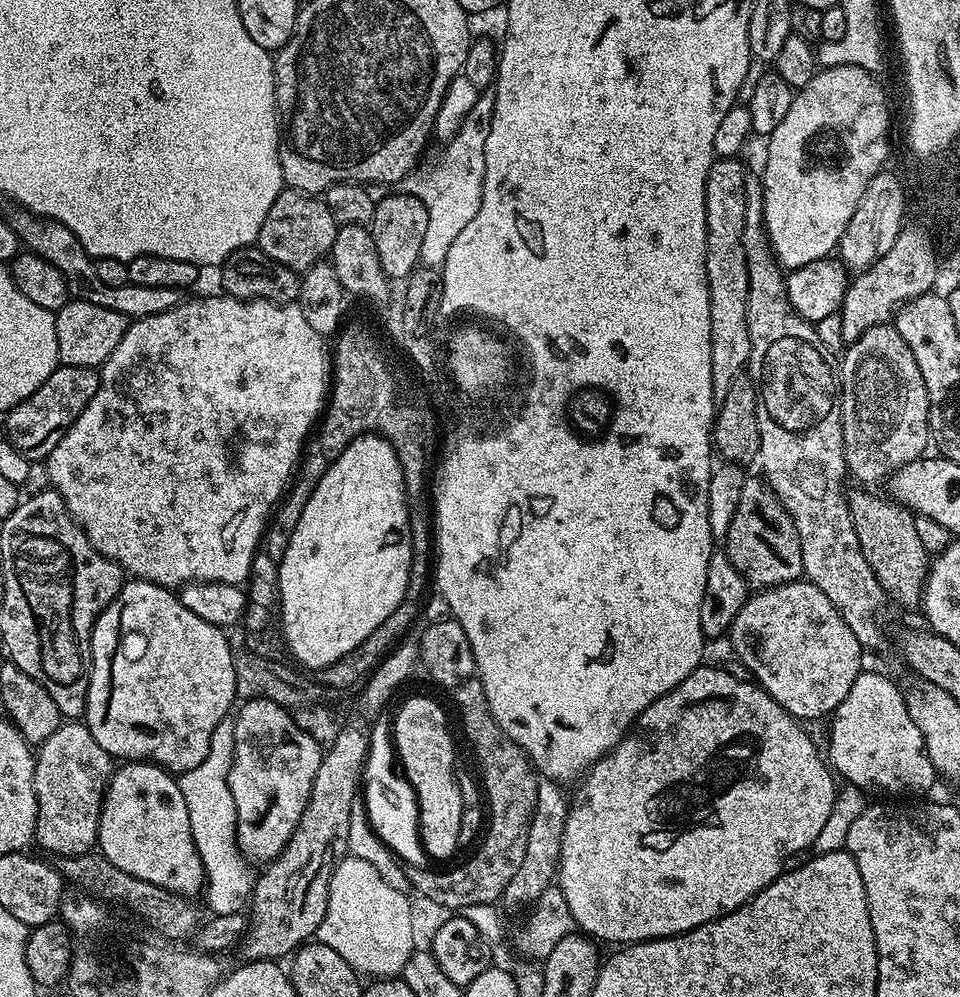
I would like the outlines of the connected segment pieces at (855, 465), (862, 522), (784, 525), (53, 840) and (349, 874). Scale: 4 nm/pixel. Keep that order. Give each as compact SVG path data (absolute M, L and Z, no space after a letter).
M891 323L876 325L866 330L857 341L847 345L843 349L844 361L838 364L838 383L840 386L840 395L838 397L838 411L840 421L842 422L842 434L844 435L844 457L848 463L848 471L854 477L857 476L859 483L864 486L876 486L879 480L887 481L896 475L896 472L902 466L910 462L921 459L925 455L924 447L929 447L930 433L928 430L928 395L926 394L926 382L922 382L922 370L918 370L918 362L914 362L914 354L910 354L910 346L902 339L902 334Z
M849 487L846 492L848 509L852 525L858 534L858 542L862 546L862 554L866 562L870 562L870 570L874 570L885 597L891 601L893 599L904 608L919 609L924 582L928 578L930 554L918 539L916 516L903 504L890 498L883 500L867 487L855 487Z
M745 479L742 498L738 502L738 510L734 510L734 522L730 522L726 543L728 557L753 589L777 588L804 576L802 546L794 518L790 518L782 501L763 479Z
M83 722L61 723L50 738L46 738L35 749L36 765L34 766L34 794L36 795L36 834L35 843L41 844L53 857L76 856L91 853L97 847L100 811L104 805L104 793L108 781L114 771L113 757L108 755L98 742L94 742L94 734L90 734L88 725Z
M349 854L332 871L326 918L322 918L315 939L342 954L358 974L368 978L399 977L417 947L412 933L412 904L408 898L405 893L394 890L390 882L385 882L370 862L362 862L362 858Z

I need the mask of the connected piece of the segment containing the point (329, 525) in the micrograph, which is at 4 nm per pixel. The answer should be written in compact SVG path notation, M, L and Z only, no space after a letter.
M379 434L359 436L342 450L334 463L326 470L320 479L320 487L314 494L310 494L304 508L299 512L297 528L286 547L285 556L279 562L277 586L279 588L278 628L282 633L282 642L288 647L288 652L297 660L299 667L317 668L323 670L338 662L344 655L350 654L354 649L361 647L366 638L369 638L382 623L389 623L400 611L400 604L407 594L408 579L411 576L412 564L412 521L408 512L409 497L404 491L404 471L398 462L398 454L394 446Z

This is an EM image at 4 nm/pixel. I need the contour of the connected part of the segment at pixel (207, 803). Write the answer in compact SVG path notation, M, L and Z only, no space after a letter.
M231 715L224 716L222 722L214 726L214 734L210 737L210 750L206 758L202 758L202 762L198 762L198 766L194 766L192 770L186 770L177 777L179 790L186 801L186 814L190 814L190 834L194 834L194 846L198 850L198 858L204 867L202 896L203 899L208 899L207 911L217 916L244 912L249 907L254 887L254 872L248 869L251 868L249 861L244 859L236 841L236 807L228 785L228 775L234 754L235 725L235 719Z

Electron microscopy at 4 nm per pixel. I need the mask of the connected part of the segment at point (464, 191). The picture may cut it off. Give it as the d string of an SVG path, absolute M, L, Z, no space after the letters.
M481 91L461 128L443 145L444 153L437 158L436 164L411 171L402 181L403 191L418 197L426 206L428 217L426 235L422 237L421 265L443 265L446 254L450 254L450 246L454 246L458 234L462 234L462 230L466 230L466 225L474 219L474 214L478 214L478 206L482 206L486 178L486 137L490 134L495 101L491 91Z

